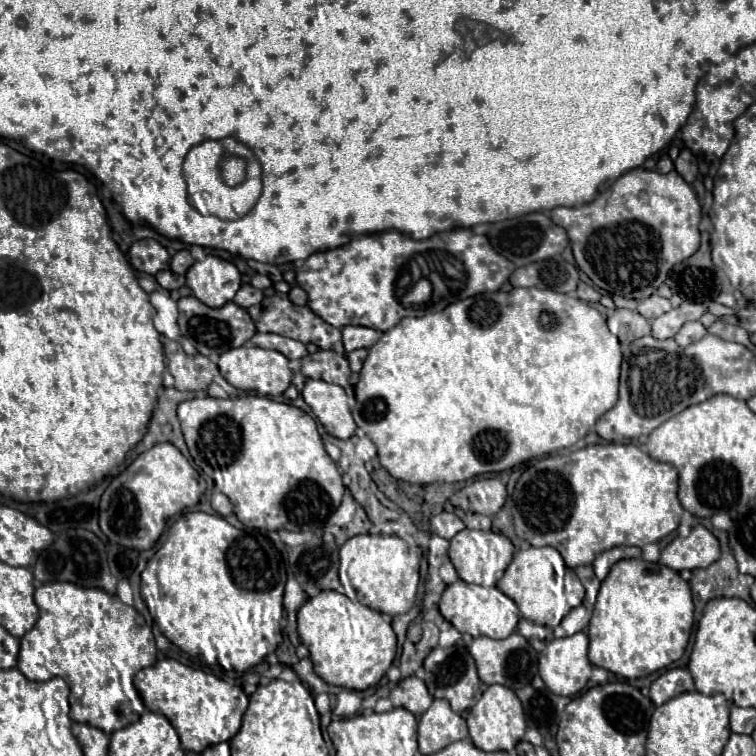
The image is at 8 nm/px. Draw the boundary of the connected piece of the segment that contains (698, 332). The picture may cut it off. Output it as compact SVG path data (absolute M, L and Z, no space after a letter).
M689 321L681 327L681 331L675 335L675 341L681 345L681 347L687 347L689 343L693 341L699 341L707 335L707 329L703 327L701 321Z

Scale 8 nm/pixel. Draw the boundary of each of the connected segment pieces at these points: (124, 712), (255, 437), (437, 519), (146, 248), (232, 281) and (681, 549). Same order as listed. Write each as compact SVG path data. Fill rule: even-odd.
M43 583L35 589L35 605L39 607L39 621L31 631L21 637L17 669L31 681L47 681L49 677L63 677L71 689L71 719L77 723L87 723L99 727L107 735L117 729L123 729L146 710L145 705L134 686L133 676L137 671L151 667L155 663L157 647L151 633L151 627L143 615L125 605L117 595L111 595L95 587L79 587L75 583Z
M243 395L229 399L191 399L177 407L181 429L195 465L213 477L219 491L233 503L237 519L245 527L255 529L287 529L287 531L315 531L323 527L335 509L341 505L345 485L333 459L327 455L323 441L317 433L317 423L305 411L277 403L261 395Z
M443 511L431 519L431 533L439 535L443 539L453 539L463 529L465 529L465 525L455 513Z
M155 239L135 241L129 249L129 259L131 259L131 265L135 271L149 273L149 275L155 275L159 271L167 271L169 261L171 261L165 247L161 247Z
M207 255L187 271L187 287L205 305L223 307L241 287L241 273L233 263L217 255Z
M695 525L687 537L675 537L663 551L661 563L681 571L709 567L721 557L717 537L703 525Z

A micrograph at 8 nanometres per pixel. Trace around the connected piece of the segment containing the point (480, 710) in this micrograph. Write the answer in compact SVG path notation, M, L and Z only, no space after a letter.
M489 685L475 707L469 711L467 727L473 743L483 751L513 751L525 733L525 713L513 689L503 685Z

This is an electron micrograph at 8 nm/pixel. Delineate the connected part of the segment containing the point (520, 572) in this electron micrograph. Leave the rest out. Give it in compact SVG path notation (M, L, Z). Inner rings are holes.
M529 547L517 551L497 587L517 603L525 619L545 627L557 627L572 608L583 602L585 596L585 589L574 571L563 563L563 557L553 547Z

